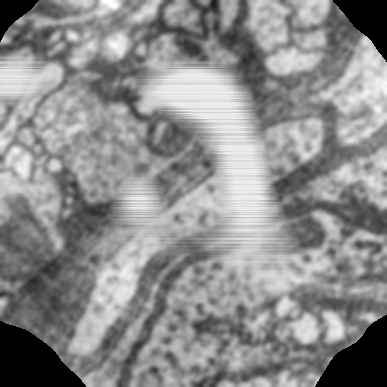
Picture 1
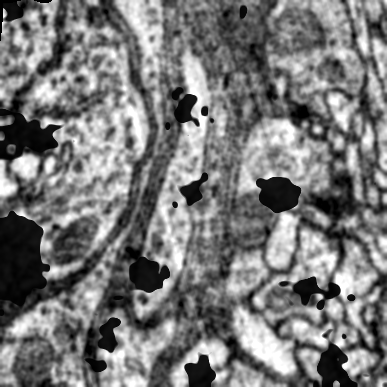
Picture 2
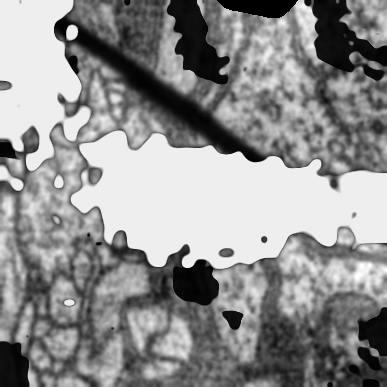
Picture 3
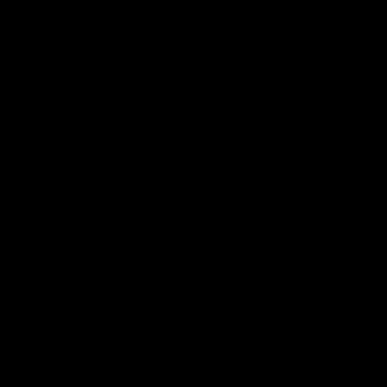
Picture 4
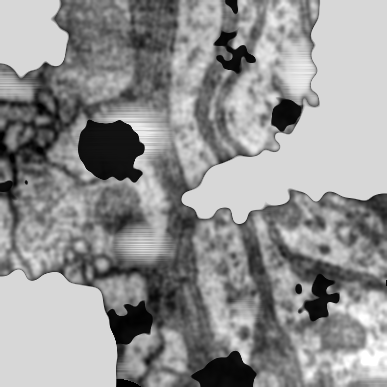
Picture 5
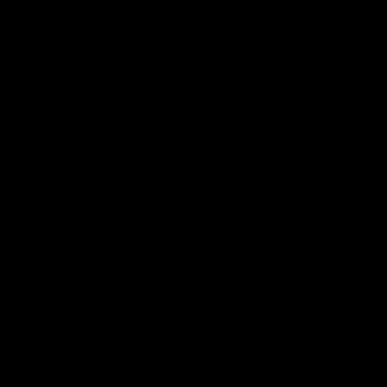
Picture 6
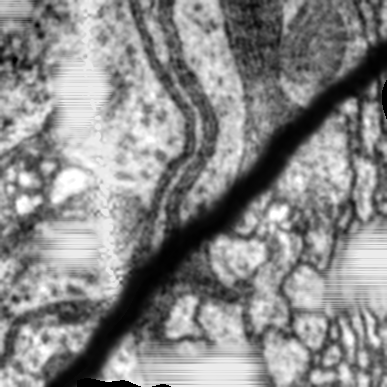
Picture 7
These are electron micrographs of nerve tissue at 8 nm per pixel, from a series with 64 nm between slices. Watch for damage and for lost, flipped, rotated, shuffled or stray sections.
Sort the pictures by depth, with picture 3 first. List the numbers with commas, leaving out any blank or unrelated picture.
3, 5, 7, 1, 2

